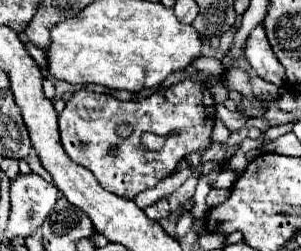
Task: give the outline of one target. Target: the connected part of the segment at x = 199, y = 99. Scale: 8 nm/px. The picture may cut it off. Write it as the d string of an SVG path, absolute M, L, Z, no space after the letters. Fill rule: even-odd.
M199 57L193 61L195 69L207 73L207 81L187 79L173 87L161 89L145 99L119 101L111 95L93 93L87 89L75 91L67 101L65 109L59 113L59 133L61 145L69 159L85 169L89 169L99 185L119 197L133 199L145 189L155 187L161 179L177 169L177 163L191 153L203 153L211 147L211 131L215 123L215 103L207 87L211 81L221 81L225 75L223 63L215 57ZM117 125L131 125L133 135L123 139L115 135ZM141 133L179 133L167 135L165 145L159 151L149 151L141 145Z

